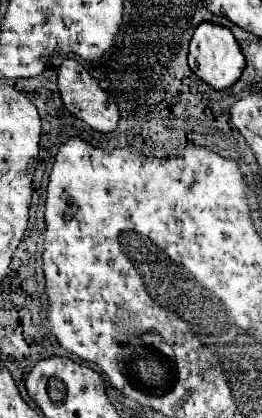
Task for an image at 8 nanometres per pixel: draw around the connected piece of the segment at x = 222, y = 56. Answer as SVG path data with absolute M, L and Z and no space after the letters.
M202 22L196 28L196 32L192 36L192 42L190 42L188 66L200 80L204 80L214 90L226 90L226 88L230 88L238 82L246 62L244 62L244 56L240 52L240 46L238 46L236 38L230 34L228 28L212 24L212 22Z

